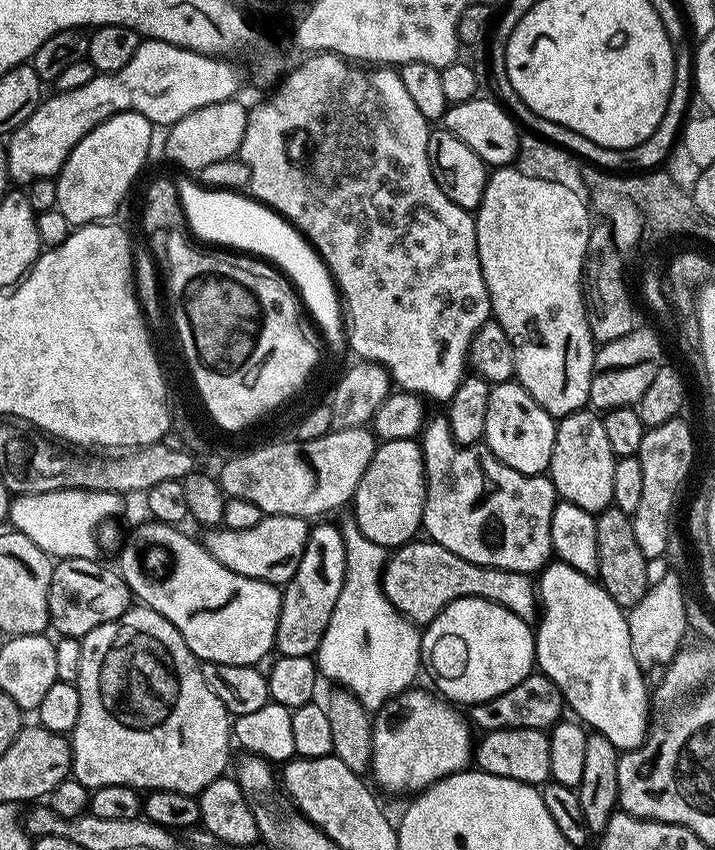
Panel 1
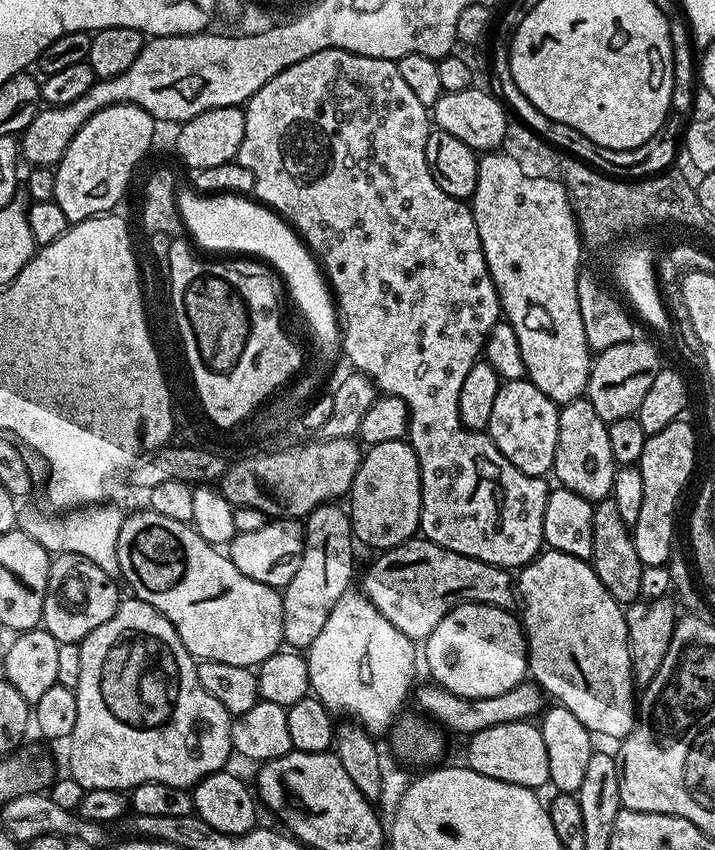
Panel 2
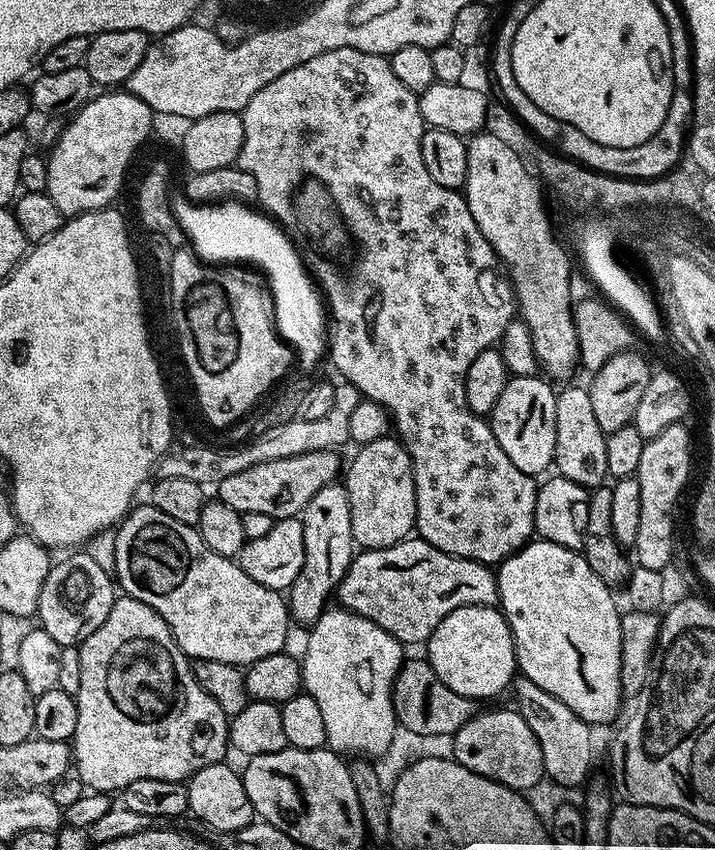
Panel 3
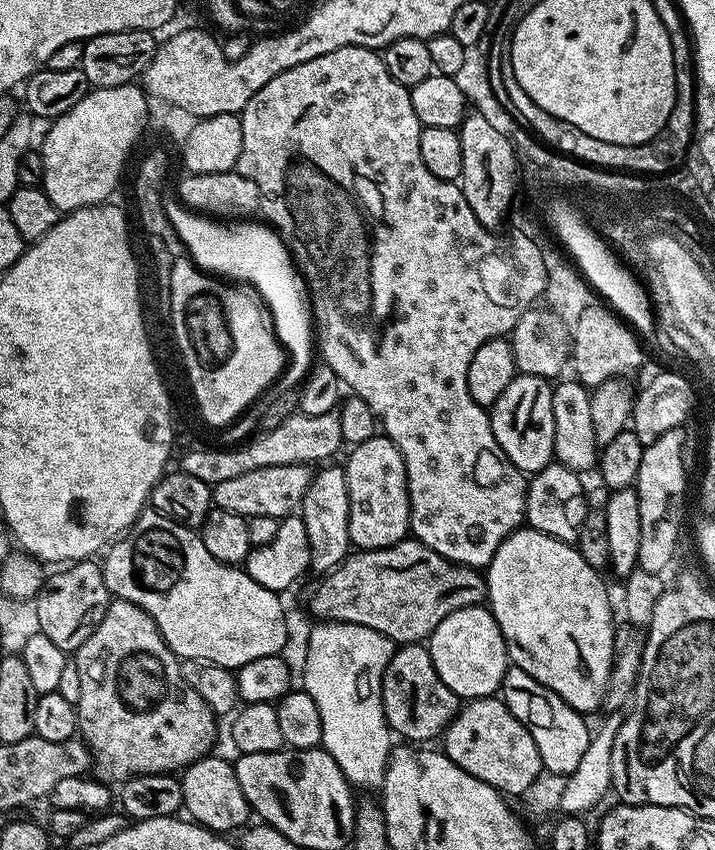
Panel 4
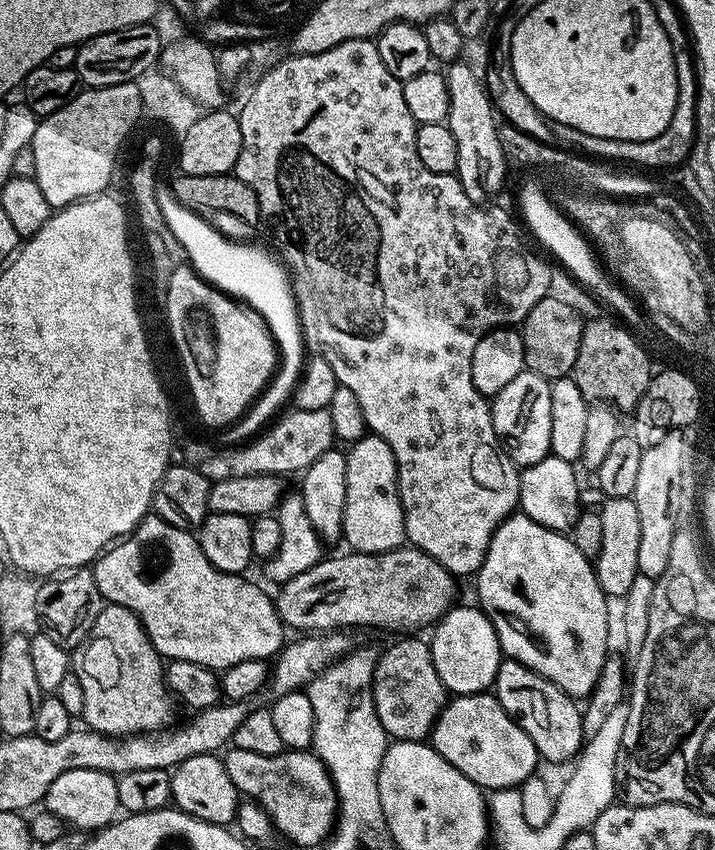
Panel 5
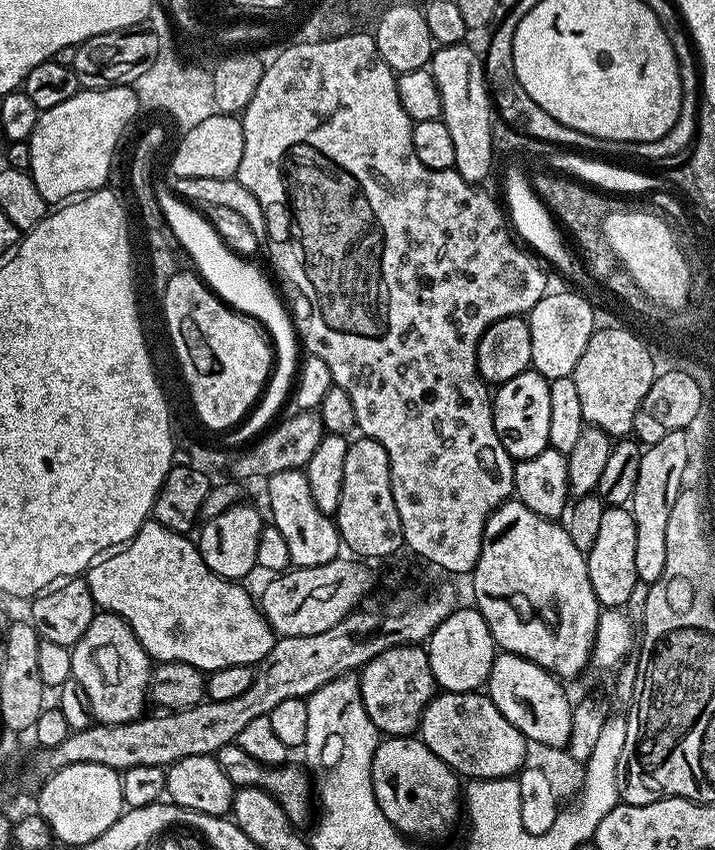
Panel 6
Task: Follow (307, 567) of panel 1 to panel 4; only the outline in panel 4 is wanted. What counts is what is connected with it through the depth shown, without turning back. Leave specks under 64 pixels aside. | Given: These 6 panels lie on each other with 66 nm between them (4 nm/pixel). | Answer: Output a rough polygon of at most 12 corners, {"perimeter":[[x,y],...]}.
{"perimeter":[[343,467],[313,475],[298,515],[311,571],[350,555],[350,494]]}

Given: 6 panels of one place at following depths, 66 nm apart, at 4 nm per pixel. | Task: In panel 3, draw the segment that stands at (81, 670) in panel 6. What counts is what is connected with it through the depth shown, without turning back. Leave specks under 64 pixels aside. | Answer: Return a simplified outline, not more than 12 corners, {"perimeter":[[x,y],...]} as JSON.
{"perimeter":[[117,595],[79,645],[75,775],[116,794],[230,752],[170,626]]}

